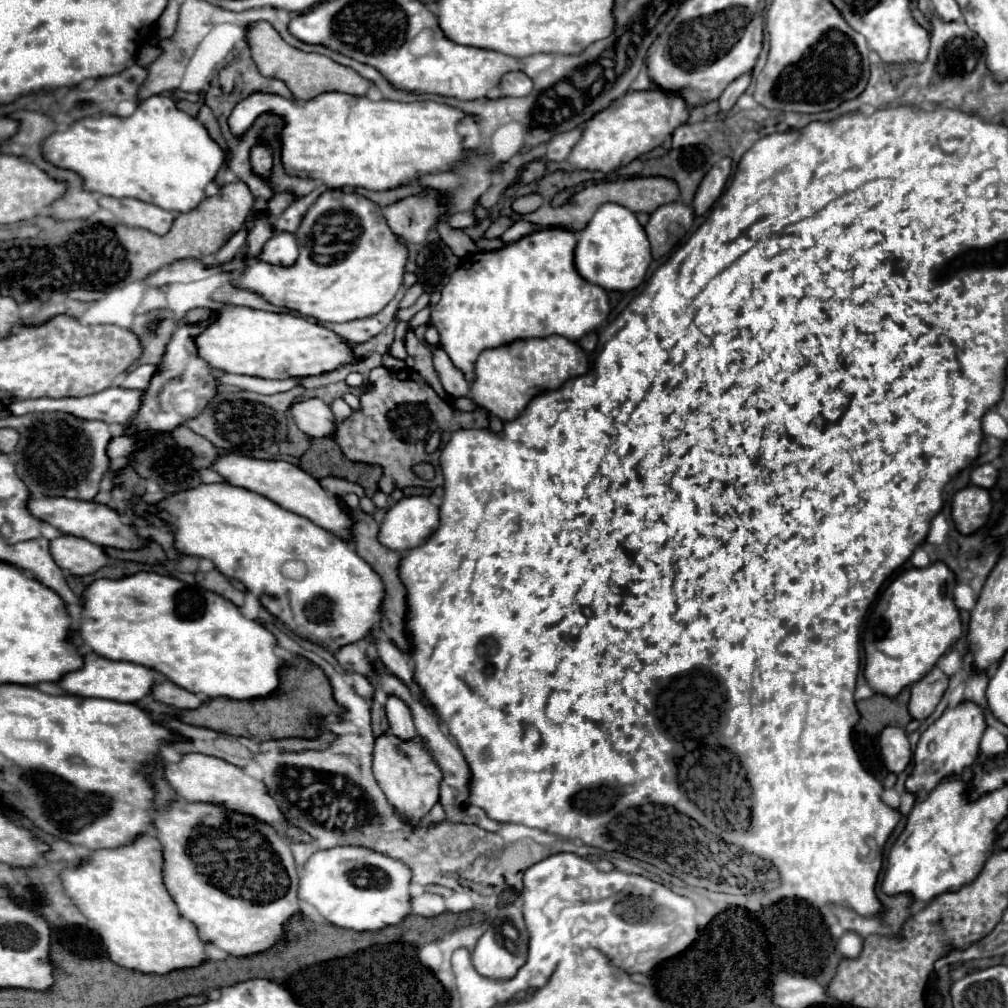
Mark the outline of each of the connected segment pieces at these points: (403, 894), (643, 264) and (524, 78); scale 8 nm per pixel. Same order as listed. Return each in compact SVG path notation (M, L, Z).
M334 847L328 851L318 851L306 861L306 865L302 867L298 897L314 905L330 923L338 927L354 931L378 931L388 925L398 925L410 915L410 881L412 869L400 859L382 855L366 847Z
M616 203L602 205L586 229L578 231L578 243L574 249L574 265L582 279L588 283L600 285L606 291L634 291L638 289L644 279L648 265L652 261L650 243L642 225L636 221L636 215Z
M512 71L510 75L506 75L506 79L502 79L500 89L506 97L526 97L532 91L532 87L534 83L524 71Z

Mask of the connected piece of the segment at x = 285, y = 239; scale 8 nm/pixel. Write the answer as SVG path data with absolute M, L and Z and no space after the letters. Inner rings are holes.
M276 233L262 249L260 261L290 267L298 259L298 243L292 233Z

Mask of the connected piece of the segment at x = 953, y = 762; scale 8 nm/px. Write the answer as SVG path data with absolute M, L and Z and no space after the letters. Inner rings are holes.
M962 701L956 707L948 707L940 719L936 719L920 737L914 751L914 771L906 779L906 789L912 793L930 791L948 775L962 773L964 767L972 767L980 755L980 739L986 731L984 709L974 701Z

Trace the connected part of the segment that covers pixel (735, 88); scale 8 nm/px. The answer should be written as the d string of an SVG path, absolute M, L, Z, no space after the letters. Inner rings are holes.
M744 73L742 77L734 79L734 81L724 89L724 93L722 93L722 95L720 95L720 99L718 99L718 103L720 103L720 109L722 109L722 111L730 111L730 109L736 105L738 97L748 89L750 79L752 79L752 75L750 75L750 73Z

